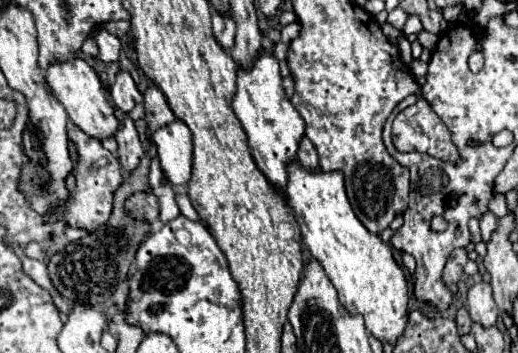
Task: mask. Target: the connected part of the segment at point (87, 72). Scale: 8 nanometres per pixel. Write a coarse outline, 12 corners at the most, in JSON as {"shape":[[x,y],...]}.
{"shape":[[85,59],[53,61],[47,83],[71,121],[117,133],[113,103]]}

